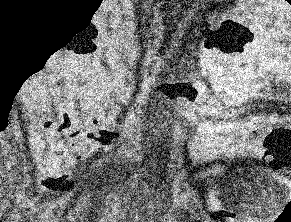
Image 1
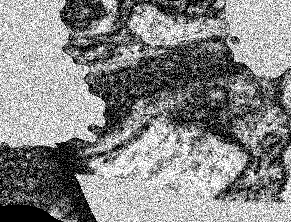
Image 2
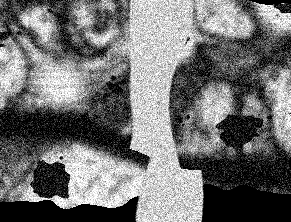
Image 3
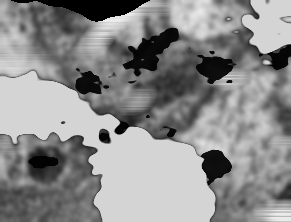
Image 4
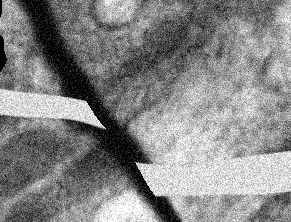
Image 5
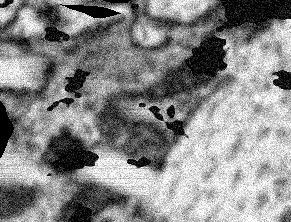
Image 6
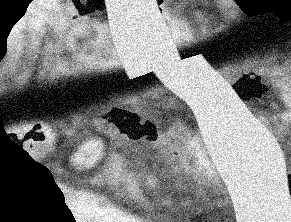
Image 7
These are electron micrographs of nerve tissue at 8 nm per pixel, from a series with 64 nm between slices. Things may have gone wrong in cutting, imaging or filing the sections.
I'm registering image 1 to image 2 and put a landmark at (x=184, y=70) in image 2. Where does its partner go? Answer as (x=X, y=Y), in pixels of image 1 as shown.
(x=150, y=203)

